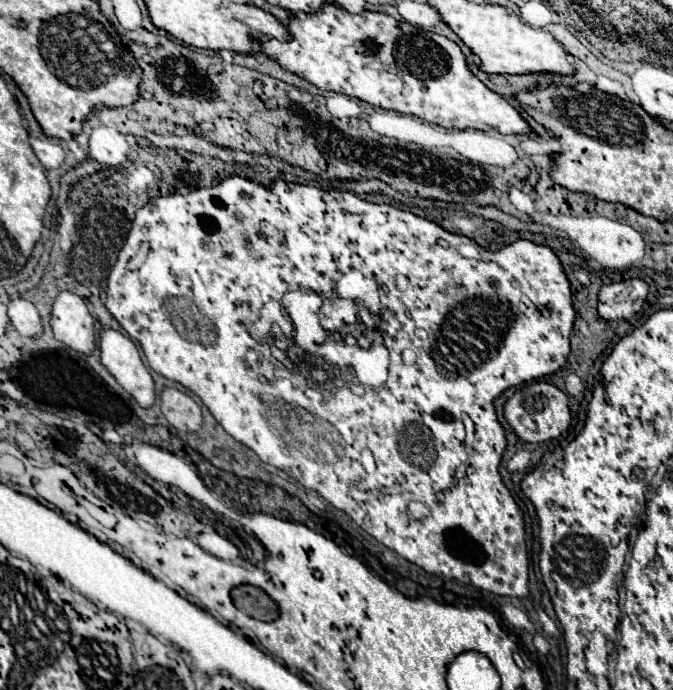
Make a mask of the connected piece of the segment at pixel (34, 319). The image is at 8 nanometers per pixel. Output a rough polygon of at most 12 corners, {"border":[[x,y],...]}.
{"border":[[24,298],[8,300],[10,324],[22,336],[40,336],[40,316]]}

